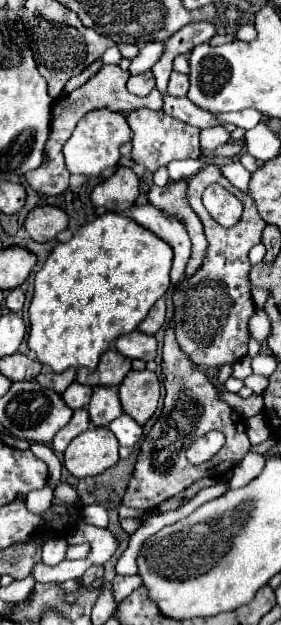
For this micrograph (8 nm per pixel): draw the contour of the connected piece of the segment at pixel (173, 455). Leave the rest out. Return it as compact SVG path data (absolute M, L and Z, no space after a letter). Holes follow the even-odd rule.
M173 325L167 327L165 343L163 343L163 379L165 379L165 401L163 411L149 435L141 443L141 451L135 463L133 477L129 481L129 487L123 497L123 505L153 511L159 503L165 499L179 495L185 487L195 483L203 477L215 477L221 479L225 473L229 473L249 451L251 443L245 433L245 419L235 413L227 403L219 401L215 397L217 389L207 379L207 375L195 367L189 357L179 349L175 335L171 331ZM207 431L221 431L225 435L225 445L219 449L217 455L213 455L203 465L191 465L185 457L185 449L197 439L203 437Z

